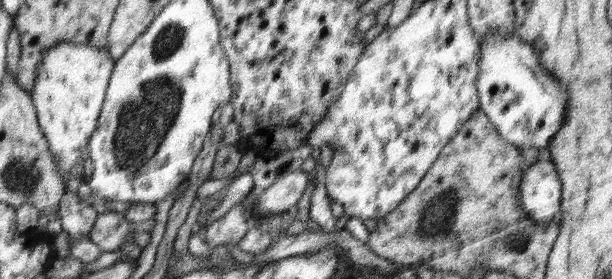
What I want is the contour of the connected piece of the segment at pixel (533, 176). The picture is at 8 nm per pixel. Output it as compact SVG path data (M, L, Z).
M542 156L526 170L522 182L522 207L537 224L551 222L562 202L562 181L557 165Z

